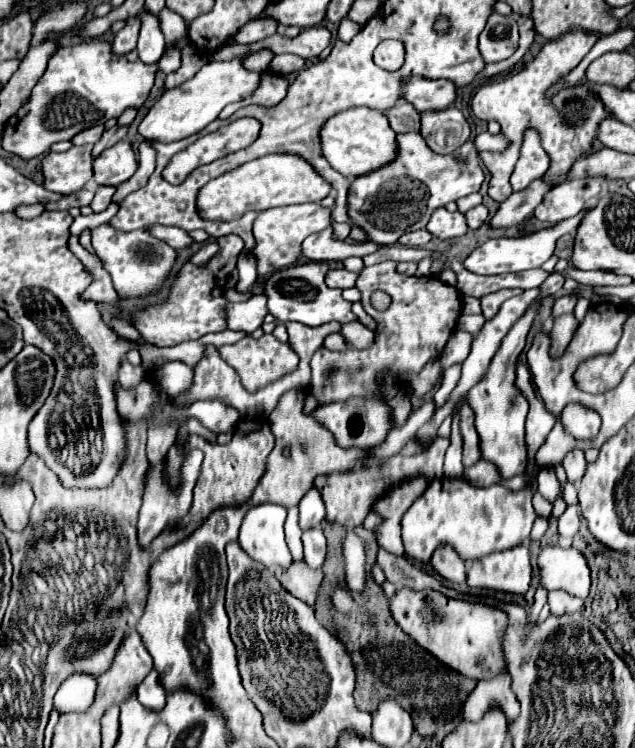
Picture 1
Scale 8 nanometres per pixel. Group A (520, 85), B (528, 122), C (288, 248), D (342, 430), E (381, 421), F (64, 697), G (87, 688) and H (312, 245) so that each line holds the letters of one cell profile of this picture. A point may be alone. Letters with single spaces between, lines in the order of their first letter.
A B
C
D E
F G
H

